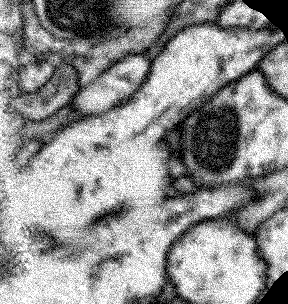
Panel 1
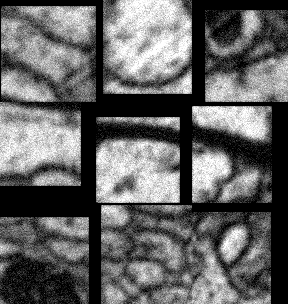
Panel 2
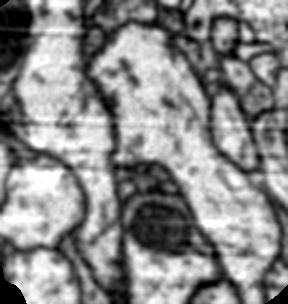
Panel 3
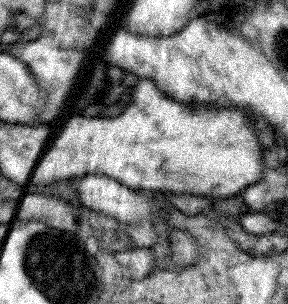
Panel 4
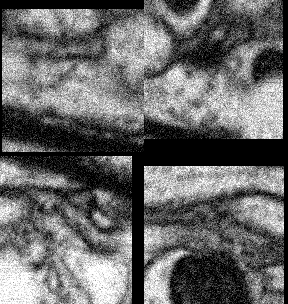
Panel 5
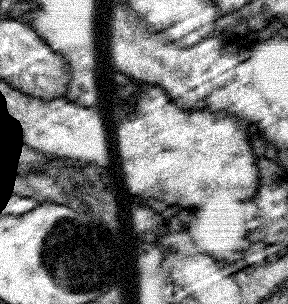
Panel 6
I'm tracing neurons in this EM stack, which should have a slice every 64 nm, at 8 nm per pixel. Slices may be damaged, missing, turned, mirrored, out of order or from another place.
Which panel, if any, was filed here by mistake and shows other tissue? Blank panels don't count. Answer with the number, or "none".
none

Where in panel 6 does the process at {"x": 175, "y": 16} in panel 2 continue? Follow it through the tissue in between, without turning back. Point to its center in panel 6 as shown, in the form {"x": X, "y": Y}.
{"x": 175, "y": 2}

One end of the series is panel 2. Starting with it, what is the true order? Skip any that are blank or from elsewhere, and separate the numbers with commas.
2, 1, 3, 4, 5, 6

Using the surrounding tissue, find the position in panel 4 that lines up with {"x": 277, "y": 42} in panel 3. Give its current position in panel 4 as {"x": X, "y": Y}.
{"x": 156, "y": 286}

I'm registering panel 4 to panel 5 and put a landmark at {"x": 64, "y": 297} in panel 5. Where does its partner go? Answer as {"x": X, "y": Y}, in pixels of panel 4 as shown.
{"x": 208, "y": 297}

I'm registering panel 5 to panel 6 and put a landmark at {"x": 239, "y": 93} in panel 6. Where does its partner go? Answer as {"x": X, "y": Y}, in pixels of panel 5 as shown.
{"x": 217, "y": 105}

